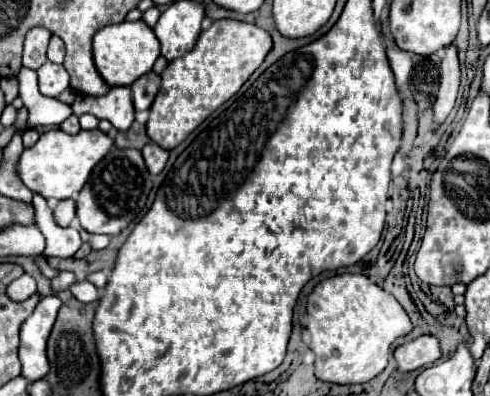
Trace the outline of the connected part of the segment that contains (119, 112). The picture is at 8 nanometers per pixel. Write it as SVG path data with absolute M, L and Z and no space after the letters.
M111 89L103 97L77 95L77 99L71 103L71 109L77 117L91 113L97 119L107 119L119 131L127 131L135 119L131 89Z

